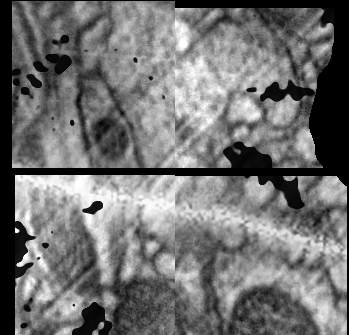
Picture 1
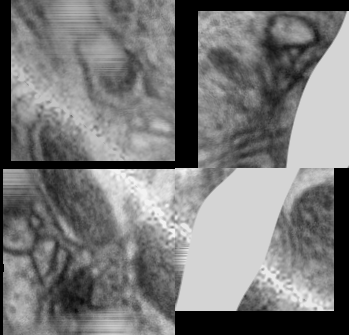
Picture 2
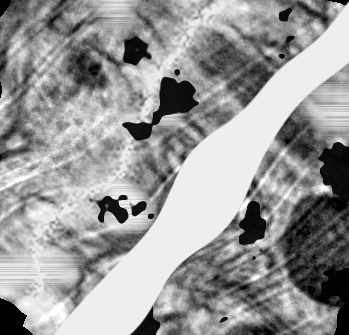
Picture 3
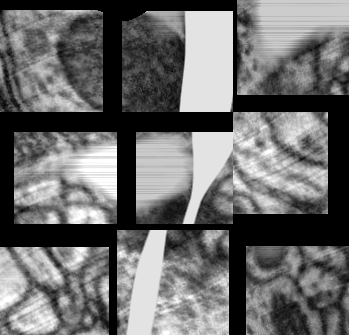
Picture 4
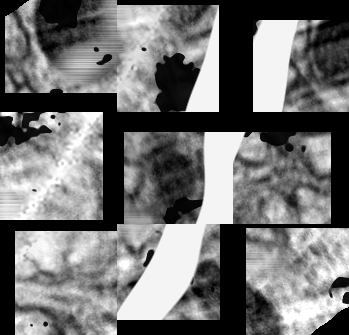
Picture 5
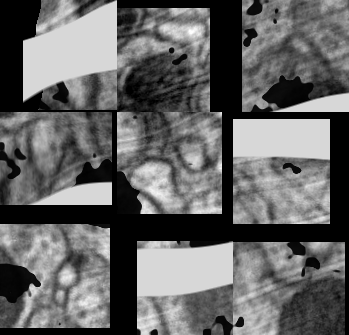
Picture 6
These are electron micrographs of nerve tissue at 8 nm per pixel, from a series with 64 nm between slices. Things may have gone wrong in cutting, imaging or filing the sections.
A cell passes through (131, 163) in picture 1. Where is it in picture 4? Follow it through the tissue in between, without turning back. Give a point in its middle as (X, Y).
(272, 254)

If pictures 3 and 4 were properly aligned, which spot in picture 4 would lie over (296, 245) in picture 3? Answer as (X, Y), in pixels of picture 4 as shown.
(151, 106)

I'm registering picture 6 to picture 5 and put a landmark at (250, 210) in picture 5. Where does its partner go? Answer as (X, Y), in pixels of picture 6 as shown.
(266, 71)

